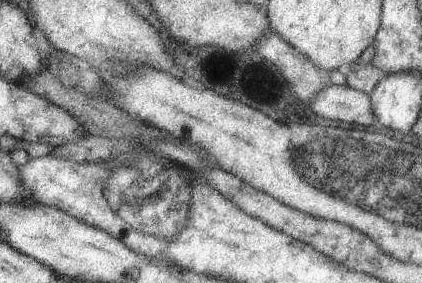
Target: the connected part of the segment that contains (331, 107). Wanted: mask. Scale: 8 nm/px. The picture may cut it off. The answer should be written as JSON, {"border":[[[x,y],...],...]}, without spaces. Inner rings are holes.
{"border":[[[324,86],[314,94],[308,108],[322,118],[340,120],[346,124],[362,124],[362,126],[378,126],[378,120],[372,114],[370,96],[354,90],[350,86]]]}

